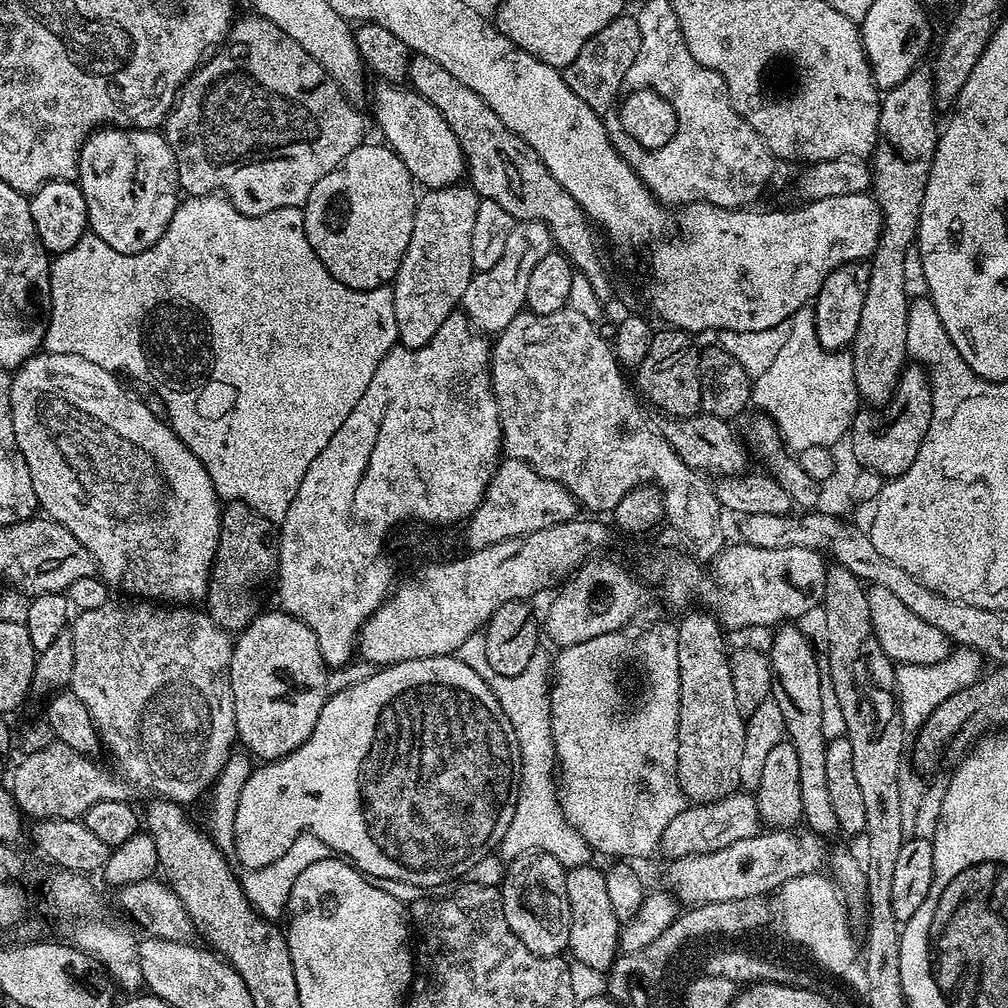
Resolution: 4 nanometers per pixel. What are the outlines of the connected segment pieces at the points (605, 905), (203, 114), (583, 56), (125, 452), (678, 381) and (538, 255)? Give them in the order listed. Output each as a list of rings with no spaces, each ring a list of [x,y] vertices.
[[[589,863],[566,871],[566,898],[570,898],[570,938],[567,951],[572,952],[571,959],[573,961],[576,959],[578,963],[585,964],[586,967],[604,974],[617,960],[622,922],[614,914],[614,909],[610,906],[610,897],[606,895],[604,872],[594,867]]]
[[[255,14],[247,15],[241,20],[239,17],[233,23],[228,29],[228,36],[223,45],[215,49],[210,58],[205,59],[204,63],[185,80],[176,97],[176,103],[168,111],[168,119],[164,121],[162,128],[176,159],[176,173],[180,179],[181,189],[189,197],[223,194],[242,214],[247,216],[264,216],[268,212],[283,208],[303,209],[304,203],[310,198],[310,190],[318,186],[318,178],[326,178],[326,174],[330,174],[330,170],[334,170],[342,163],[346,154],[350,154],[350,150],[365,143],[364,116],[356,109],[353,101],[341,92],[330,74],[314,58],[310,58],[310,54],[306,54],[306,50],[302,50],[302,46],[298,46],[298,42],[294,42],[290,34],[278,30],[278,26],[274,26],[274,22],[266,18]]]
[[[621,14],[614,18],[610,26],[602,26],[602,30],[598,30],[598,34],[594,34],[594,38],[590,38],[590,42],[582,46],[574,62],[570,62],[562,69],[566,86],[570,86],[570,90],[574,90],[574,94],[578,94],[578,98],[582,98],[582,102],[586,102],[586,106],[590,106],[595,112],[607,113],[620,94],[626,70],[634,66],[634,58],[638,54],[641,42],[642,34],[638,30],[635,15]]]
[[[41,350],[41,351],[39,351],[39,352],[37,352],[37,353],[36,353],[36,355],[35,355],[35,356],[31,356],[31,358],[30,358],[30,359],[28,359],[28,360],[26,360],[26,361],[24,361],[24,363],[23,363],[23,364],[21,364],[21,365],[20,365],[20,367],[19,367],[19,368],[17,368],[17,369],[15,369],[15,371],[13,371],[13,372],[12,372],[12,373],[11,373],[11,377],[12,377],[12,389],[11,389],[11,390],[10,390],[10,410],[11,410],[11,411],[12,411],[12,417],[13,417],[13,418],[14,418],[14,438],[15,438],[15,439],[16,439],[16,441],[17,441],[17,442],[18,442],[18,450],[22,450],[22,458],[26,458],[26,466],[30,466],[30,482],[34,482],[34,494],[35,494],[35,495],[36,495],[36,503],[37,503],[37,505],[39,505],[39,507],[40,507],[40,508],[41,508],[41,509],[43,509],[43,511],[44,511],[44,508],[45,508],[45,510],[46,510],[46,511],[48,511],[48,512],[45,512],[45,513],[46,513],[46,516],[47,516],[47,519],[49,519],[49,520],[57,520],[57,521],[58,521],[58,523],[60,523],[60,524],[61,524],[61,525],[62,525],[62,526],[66,526],[66,530],[70,530],[70,534],[74,534],[74,538],[78,538],[78,542],[82,542],[82,546],[86,546],[86,550],[90,550],[90,554],[91,554],[91,555],[92,555],[92,557],[93,557],[93,558],[94,558],[94,562],[95,562],[95,563],[96,563],[96,567],[97,567],[97,569],[98,569],[98,575],[99,575],[99,577],[100,577],[100,579],[101,579],[101,580],[103,580],[103,581],[104,581],[104,583],[105,583],[105,584],[107,584],[107,585],[108,585],[108,587],[109,587],[109,589],[112,589],[112,590],[116,590],[116,588],[121,588],[121,590],[122,590],[122,591],[124,591],[124,592],[129,592],[129,594],[130,594],[130,595],[132,595],[132,596],[129,596],[129,597],[132,597],[132,598],[139,598],[139,599],[140,599],[140,600],[141,600],[141,601],[144,601],[144,602],[171,602],[171,603],[172,603],[172,604],[173,604],[173,605],[176,605],[176,606],[184,606],[184,605],[187,605],[187,604],[188,604],[188,603],[189,603],[189,602],[196,602],[196,601],[192,601],[192,600],[200,600],[200,601],[203,601],[203,600],[204,600],[204,599],[205,599],[205,597],[207,597],[207,595],[208,595],[208,582],[209,582],[209,580],[211,580],[211,578],[212,578],[212,566],[213,566],[213,564],[215,564],[215,563],[216,563],[216,551],[217,551],[217,550],[218,550],[218,534],[219,534],[219,533],[220,533],[220,514],[221,514],[221,511],[222,511],[222,498],[221,498],[221,496],[219,496],[219,495],[218,495],[218,494],[217,494],[217,492],[216,492],[216,487],[215,487],[215,486],[214,486],[214,482],[213,482],[213,481],[212,481],[212,479],[211,479],[211,478],[210,478],[210,474],[209,474],[209,473],[208,473],[208,471],[207,471],[207,470],[206,470],[206,466],[205,466],[205,465],[204,465],[204,463],[202,463],[202,462],[201,462],[201,460],[199,460],[199,459],[198,459],[198,457],[196,457],[196,456],[195,456],[195,455],[194,455],[194,453],[192,453],[192,452],[191,452],[191,450],[190,450],[190,449],[188,449],[188,448],[187,448],[187,446],[186,446],[186,445],[185,445],[185,444],[184,444],[184,441],[183,441],[183,440],[180,440],[180,439],[178,439],[178,438],[177,438],[177,437],[176,437],[176,433],[175,433],[175,432],[173,432],[173,431],[172,431],[172,429],[171,429],[171,427],[169,427],[169,425],[168,425],[168,424],[167,424],[167,423],[165,423],[165,421],[164,421],[164,420],[163,420],[163,419],[161,419],[161,417],[160,417],[160,420],[161,420],[161,421],[160,421],[160,420],[159,420],[159,418],[158,418],[158,417],[156,417],[156,416],[155,416],[155,414],[154,414],[154,413],[152,413],[152,412],[151,412],[151,410],[150,410],[150,409],[148,409],[148,408],[147,408],[147,406],[146,406],[146,405],[144,405],[144,404],[143,404],[143,402],[142,402],[142,401],[140,401],[140,400],[135,400],[135,398],[134,398],[134,397],[132,397],[132,396],[131,396],[131,394],[130,394],[130,393],[128,393],[128,392],[127,392],[127,390],[126,390],[126,389],[124,389],[124,388],[123,388],[123,386],[122,386],[122,385],[120,385],[120,384],[119,384],[119,382],[118,382],[118,381],[116,381],[116,380],[119,380],[119,379],[117,379],[117,377],[116,377],[116,376],[115,376],[115,375],[113,375],[113,373],[111,373],[111,372],[107,372],[107,371],[106,371],[106,370],[105,370],[105,368],[103,368],[103,367],[102,367],[102,366],[94,366],[94,362],[86,362],[86,358],[82,358],[82,357],[81,357],[81,356],[79,356],[79,355],[78,355],[78,354],[54,354],[54,353],[53,353],[53,352],[46,352],[46,351],[43,351],[43,350]]]
[[[678,328],[657,331],[650,342],[646,358],[634,370],[635,387],[645,401],[649,400],[658,411],[668,418],[686,418],[701,415],[699,360],[701,349],[691,335]]]
[[[521,220],[513,223],[510,238],[506,238],[506,250],[494,266],[485,272],[476,272],[462,294],[460,308],[471,322],[472,327],[485,334],[498,334],[518,313],[526,308],[526,285],[530,283],[530,274],[534,266],[554,251],[550,230],[537,220]]]

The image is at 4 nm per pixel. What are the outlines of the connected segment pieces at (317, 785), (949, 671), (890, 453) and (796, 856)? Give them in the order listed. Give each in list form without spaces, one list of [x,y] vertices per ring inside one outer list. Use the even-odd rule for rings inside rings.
[[[456,654],[390,664],[346,690],[331,693],[318,714],[318,722],[314,722],[310,738],[306,738],[302,746],[298,746],[289,756],[270,760],[256,767],[249,771],[246,786],[242,786],[242,794],[238,794],[232,831],[234,856],[237,856],[248,870],[278,862],[278,858],[282,858],[282,854],[290,850],[290,846],[299,836],[307,834],[317,836],[324,843],[325,849],[339,854],[343,859],[355,864],[365,876],[377,881],[397,880],[400,884],[413,884],[416,888],[436,888],[439,884],[448,883],[451,885],[464,878],[459,876],[466,875],[491,852],[493,855],[494,850],[499,849],[500,839],[503,838],[514,815],[518,771],[514,730],[511,729],[510,720],[503,713],[502,706],[491,692],[490,686],[486,686],[484,679],[474,674],[474,670],[470,670],[470,666],[466,666],[466,662],[462,662]]]
[[[960,646],[949,651],[945,660],[937,664],[899,665],[896,668],[896,698],[905,729],[919,730],[926,718],[930,718],[930,714],[934,714],[934,710],[938,710],[938,706],[950,698],[950,694],[958,694],[958,690],[966,690],[966,686],[980,679],[980,661],[982,656],[975,649]]]
[[[920,366],[905,367],[888,403],[879,410],[860,410],[853,419],[850,439],[860,467],[874,470],[885,478],[895,478],[910,470],[910,462],[918,458],[918,446],[922,446],[926,438],[931,417],[932,391],[928,373]]]
[[[761,830],[750,838],[742,838],[738,842],[730,842],[730,846],[722,846],[710,854],[683,856],[671,861],[668,868],[667,891],[676,897],[684,906],[709,904],[710,902],[726,902],[734,898],[752,898],[768,896],[775,893],[780,885],[795,876],[805,876],[811,872],[820,872],[826,860],[825,841],[811,830]]]

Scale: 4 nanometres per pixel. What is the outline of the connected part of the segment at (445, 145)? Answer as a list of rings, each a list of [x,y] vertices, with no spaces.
[[[396,82],[377,85],[372,92],[372,116],[384,135],[383,143],[402,158],[413,181],[424,190],[449,188],[452,184],[461,183],[466,176],[462,146],[458,146],[458,138],[454,138],[454,130],[450,130],[446,118],[411,87]]]

